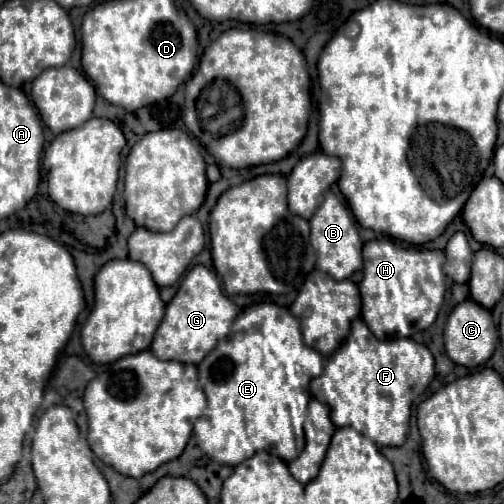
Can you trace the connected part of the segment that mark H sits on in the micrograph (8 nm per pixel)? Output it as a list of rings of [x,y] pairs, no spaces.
[[[390,238],[364,244],[364,278],[360,282],[362,320],[376,338],[400,338],[426,330],[444,302],[446,276],[442,272],[442,250],[410,248]]]

